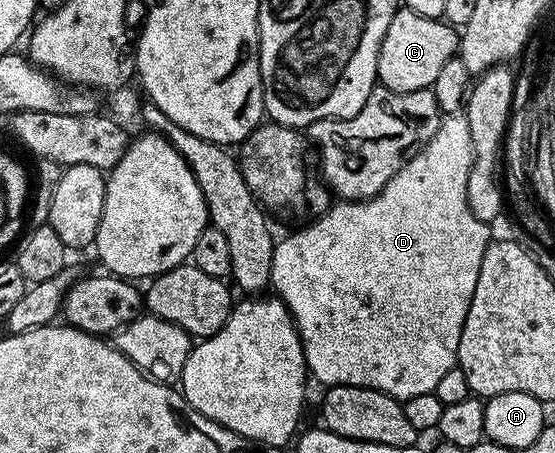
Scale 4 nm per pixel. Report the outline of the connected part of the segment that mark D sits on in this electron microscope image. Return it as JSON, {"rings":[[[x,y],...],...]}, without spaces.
{"rings":[[[449,113],[444,116],[431,141],[406,158],[405,164],[398,169],[395,177],[383,185],[383,189],[370,199],[356,201],[337,201],[330,206],[324,215],[314,218],[310,227],[289,235],[286,239],[278,238],[273,244],[271,257],[271,277],[269,278],[276,298],[288,309],[291,322],[297,326],[297,332],[303,345],[303,357],[308,374],[326,388],[339,385],[366,387],[387,393],[391,398],[404,401],[411,397],[419,397],[423,393],[433,393],[439,380],[457,366],[457,350],[459,337],[463,333],[463,321],[467,321],[467,309],[471,309],[471,297],[475,297],[475,281],[479,281],[479,265],[483,261],[483,253],[491,242],[490,224],[479,221],[475,213],[467,205],[467,179],[471,177],[473,168],[473,146],[471,145],[471,129],[467,126],[464,113]]]}

